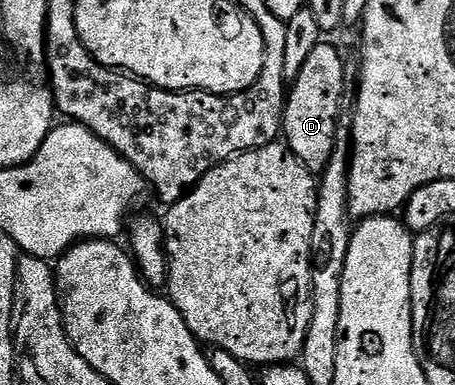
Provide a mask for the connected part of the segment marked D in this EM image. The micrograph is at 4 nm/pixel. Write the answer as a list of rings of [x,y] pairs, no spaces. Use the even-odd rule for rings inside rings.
[[[322,41],[307,57],[299,77],[291,80],[285,101],[285,118],[283,120],[283,139],[289,150],[299,157],[299,161],[308,171],[324,171],[327,161],[333,156],[333,146],[337,140],[339,120],[343,114],[341,98],[345,95],[346,60],[329,44]]]

